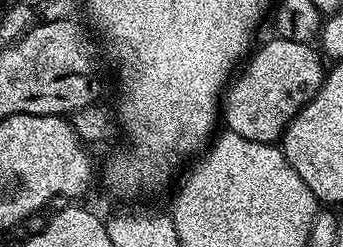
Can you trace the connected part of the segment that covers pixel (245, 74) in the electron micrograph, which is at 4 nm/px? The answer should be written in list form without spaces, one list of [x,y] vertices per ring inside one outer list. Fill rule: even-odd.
[[[270,39],[252,51],[221,97],[221,120],[226,131],[262,144],[282,141],[291,119],[321,90],[325,75],[325,64],[323,68],[320,53],[315,53],[311,44]]]

